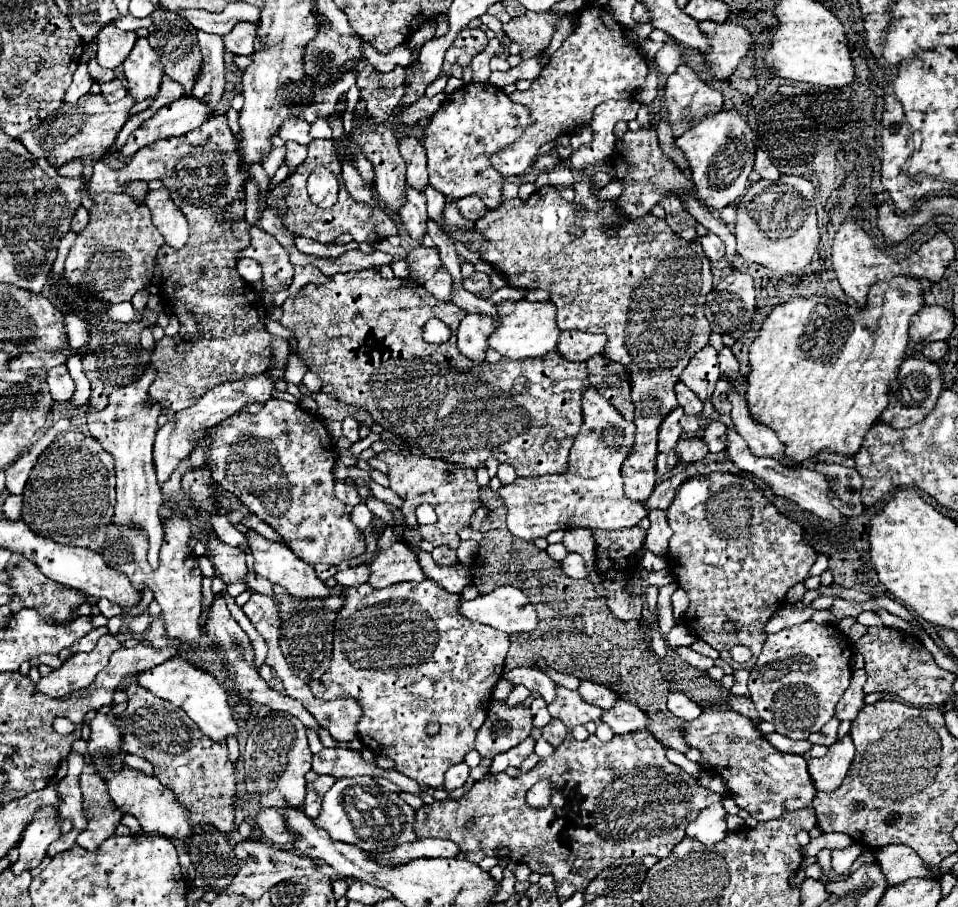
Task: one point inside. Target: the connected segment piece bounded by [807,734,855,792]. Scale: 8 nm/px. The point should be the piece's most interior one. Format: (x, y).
(827, 773)

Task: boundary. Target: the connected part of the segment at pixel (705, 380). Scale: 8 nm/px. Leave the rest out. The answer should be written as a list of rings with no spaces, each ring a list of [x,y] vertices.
[[[705,346],[691,358],[687,368],[683,370],[681,382],[689,386],[703,402],[707,402],[715,392],[715,384],[719,376],[721,376],[721,370],[717,362],[717,350],[711,346]]]

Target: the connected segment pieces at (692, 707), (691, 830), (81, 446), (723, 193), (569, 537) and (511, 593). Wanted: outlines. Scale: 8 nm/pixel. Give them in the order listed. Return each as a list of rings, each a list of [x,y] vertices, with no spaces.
[[[669,692],[669,712],[681,720],[695,720],[703,710],[697,702],[685,698],[681,692]]]
[[[721,802],[707,806],[705,810],[699,812],[699,816],[687,826],[687,836],[693,840],[699,840],[705,846],[713,846],[721,842],[727,834],[727,824],[725,824],[725,810]]]
[[[63,432],[57,442],[47,448],[35,468],[31,470],[31,476],[27,480],[25,492],[23,492],[23,516],[21,520],[33,528],[33,532],[47,536],[51,540],[59,540],[61,544],[73,544],[73,546],[85,546],[89,544],[89,538],[99,538],[95,532],[101,526],[107,526],[113,520],[113,508],[115,508],[115,460],[101,448],[101,444],[87,432]]]
[[[721,110],[713,116],[707,116],[697,126],[679,136],[675,144],[683,150],[691,168],[695,194],[709,212],[719,212],[721,208],[733,204],[745,192],[747,176],[753,170],[755,140],[741,112]]]
[[[581,528],[565,530],[563,544],[565,544],[567,550],[577,552],[577,554],[583,556],[583,560],[587,562],[587,568],[589,568],[587,580],[593,582],[595,586],[599,586],[599,584],[601,584],[601,576],[597,574],[597,568],[595,568],[595,544],[593,544],[593,532],[591,532],[591,530],[581,530]]]
[[[501,586],[491,594],[483,594],[471,602],[463,602],[459,612],[467,620],[503,630],[507,634],[533,632],[539,624],[535,606],[519,588],[513,586]]]

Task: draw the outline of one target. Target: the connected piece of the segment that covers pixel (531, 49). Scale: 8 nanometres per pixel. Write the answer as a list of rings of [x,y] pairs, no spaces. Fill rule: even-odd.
[[[527,10],[523,16],[511,18],[507,24],[503,24],[503,32],[519,44],[523,58],[533,58],[551,42],[555,24],[557,16],[549,12]]]

